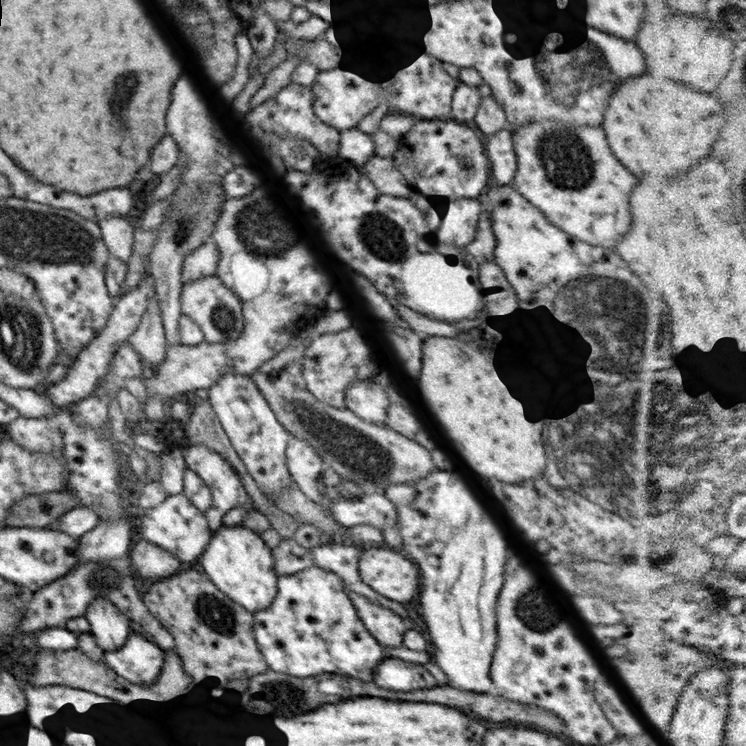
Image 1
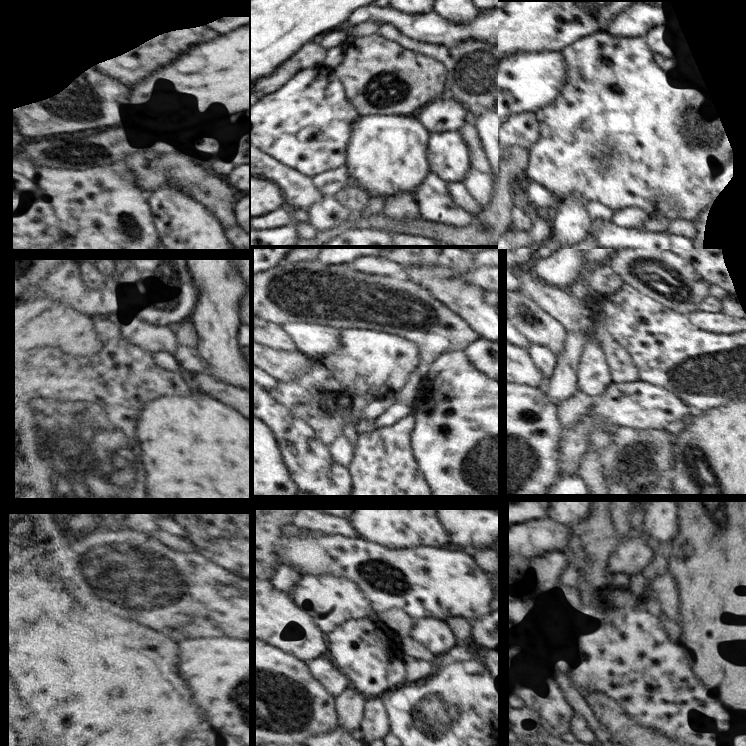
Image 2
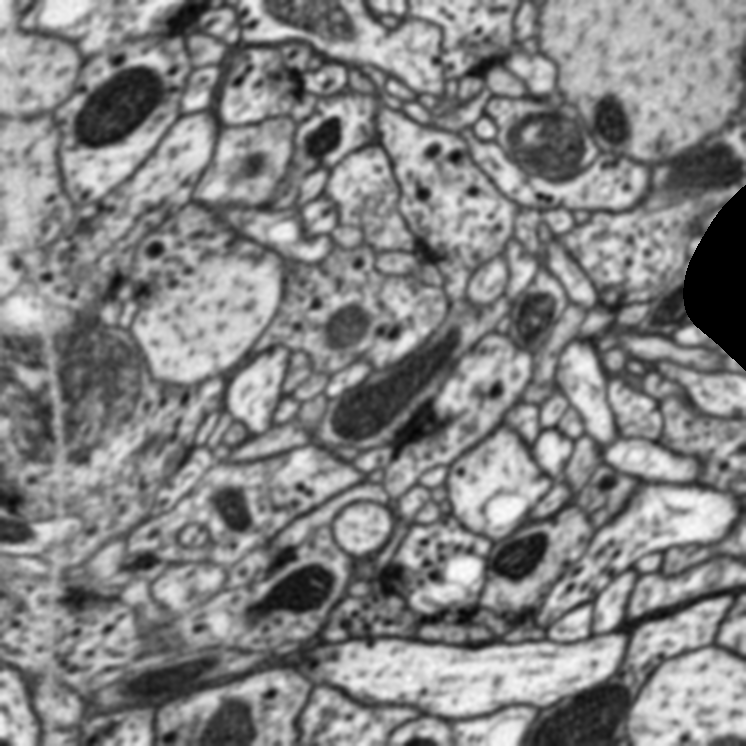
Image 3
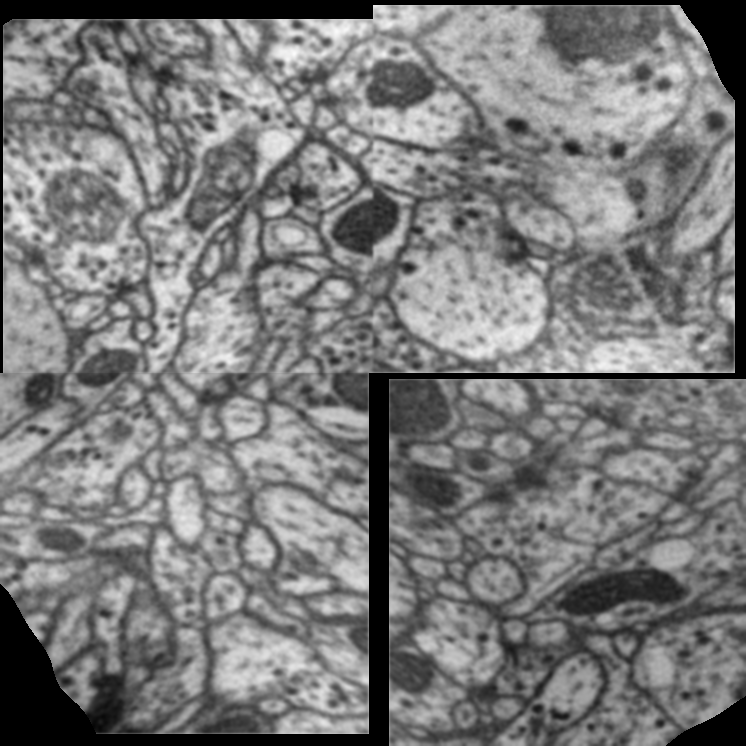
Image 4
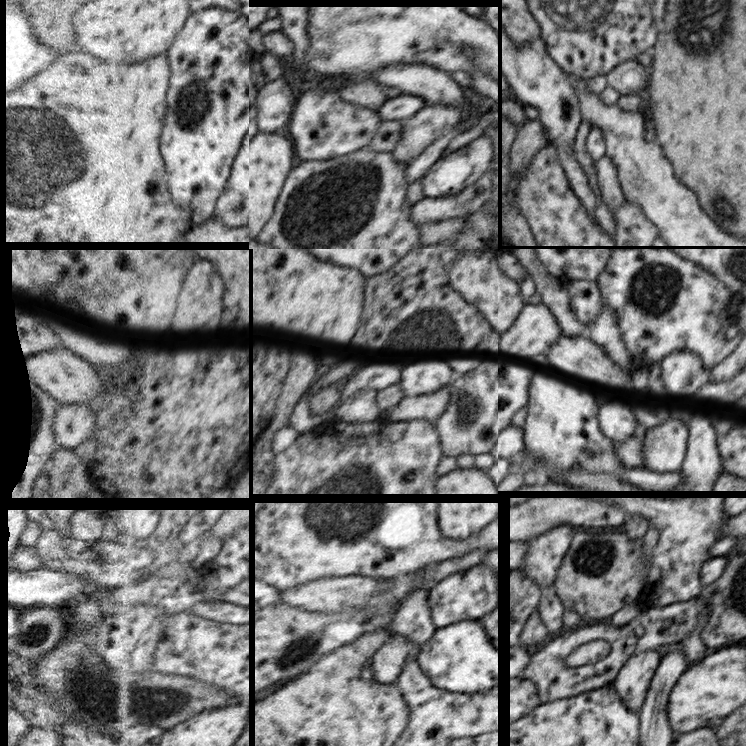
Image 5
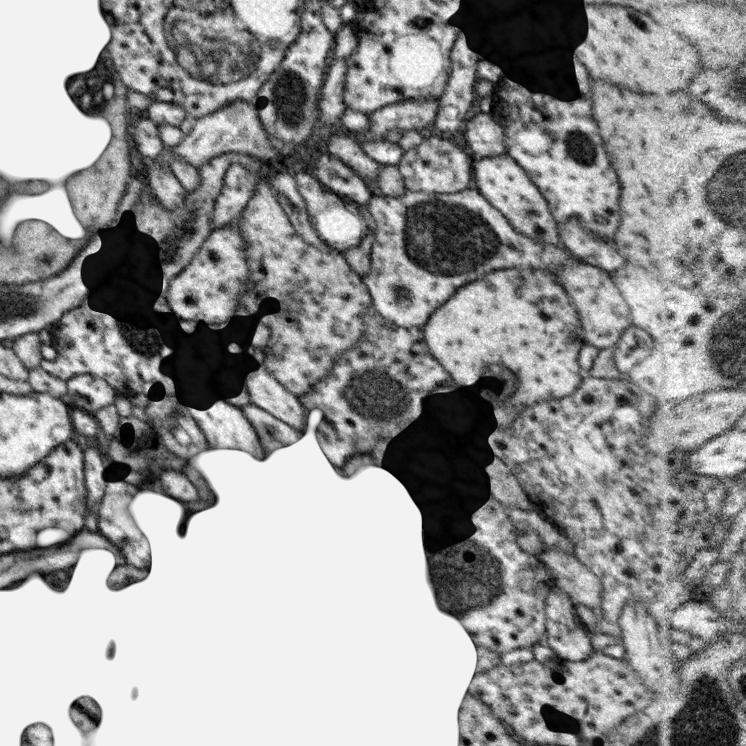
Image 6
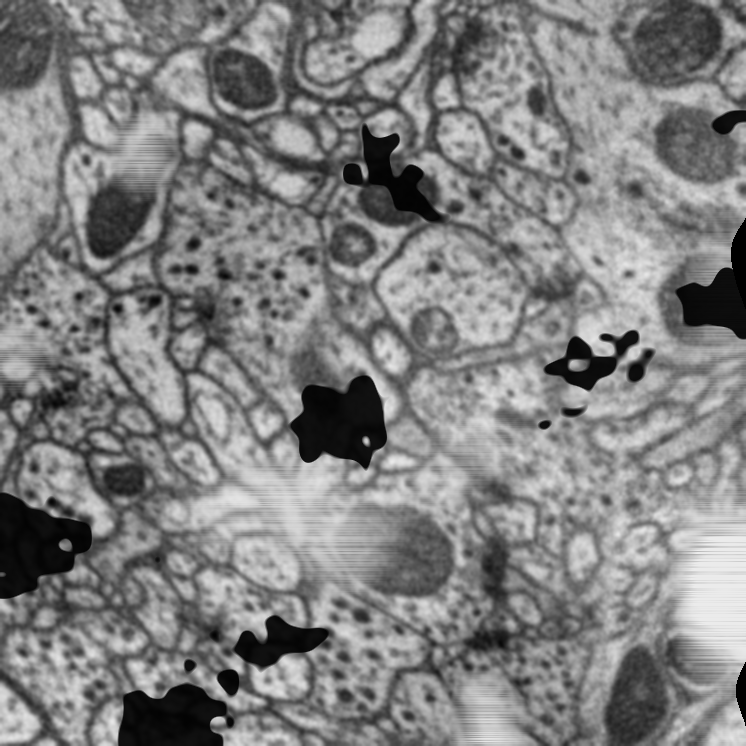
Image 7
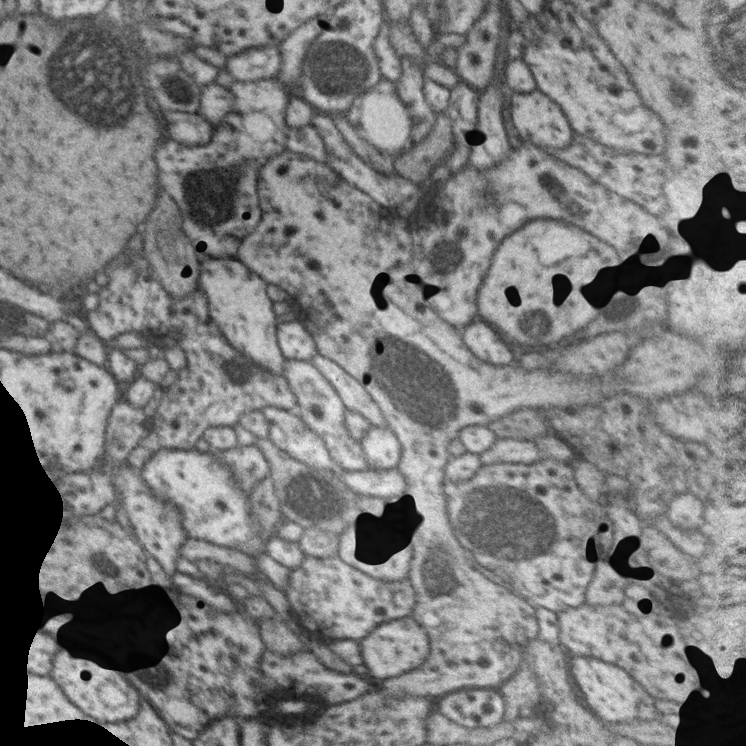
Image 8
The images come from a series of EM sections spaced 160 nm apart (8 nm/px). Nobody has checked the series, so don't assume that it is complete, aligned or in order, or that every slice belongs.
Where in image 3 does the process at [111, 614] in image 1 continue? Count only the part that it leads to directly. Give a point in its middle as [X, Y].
[610, 606]

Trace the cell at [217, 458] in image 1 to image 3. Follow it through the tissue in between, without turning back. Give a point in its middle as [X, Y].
[523, 418]

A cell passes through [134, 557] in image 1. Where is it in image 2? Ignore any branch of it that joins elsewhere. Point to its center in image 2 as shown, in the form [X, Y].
[442, 114]

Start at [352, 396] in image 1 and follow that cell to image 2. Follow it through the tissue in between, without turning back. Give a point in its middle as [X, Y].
[311, 340]

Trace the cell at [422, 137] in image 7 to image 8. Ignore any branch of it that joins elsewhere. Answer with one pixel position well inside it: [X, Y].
[490, 144]

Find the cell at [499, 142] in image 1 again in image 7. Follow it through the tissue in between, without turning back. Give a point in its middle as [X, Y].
[446, 95]

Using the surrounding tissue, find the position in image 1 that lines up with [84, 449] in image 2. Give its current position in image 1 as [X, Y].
[590, 447]

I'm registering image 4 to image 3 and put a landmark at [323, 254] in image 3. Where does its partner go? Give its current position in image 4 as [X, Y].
[369, 332]

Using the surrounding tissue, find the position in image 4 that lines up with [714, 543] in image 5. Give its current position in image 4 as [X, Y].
[259, 673]

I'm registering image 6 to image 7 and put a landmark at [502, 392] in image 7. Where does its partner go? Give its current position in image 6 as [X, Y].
[558, 429]

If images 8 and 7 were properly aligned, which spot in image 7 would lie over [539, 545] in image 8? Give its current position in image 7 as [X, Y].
[428, 574]

